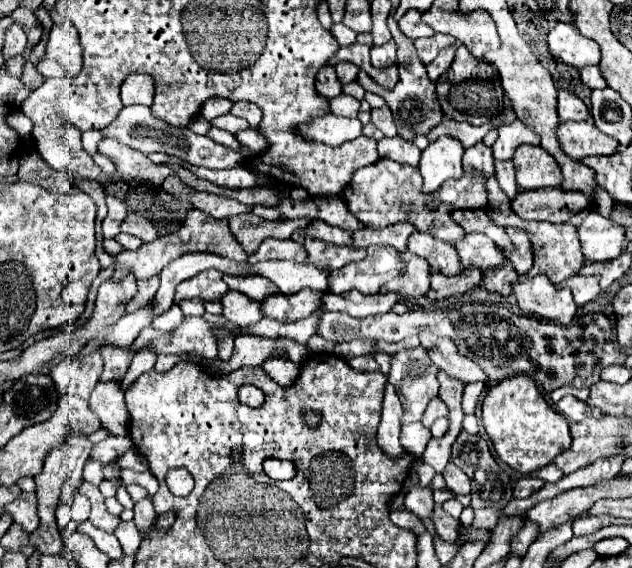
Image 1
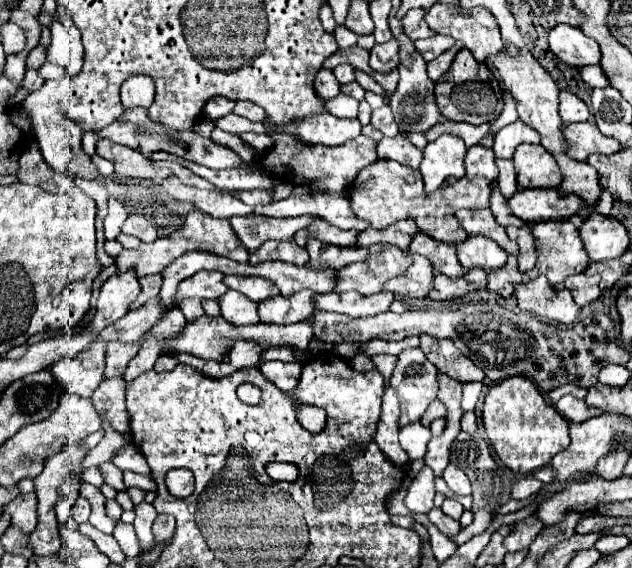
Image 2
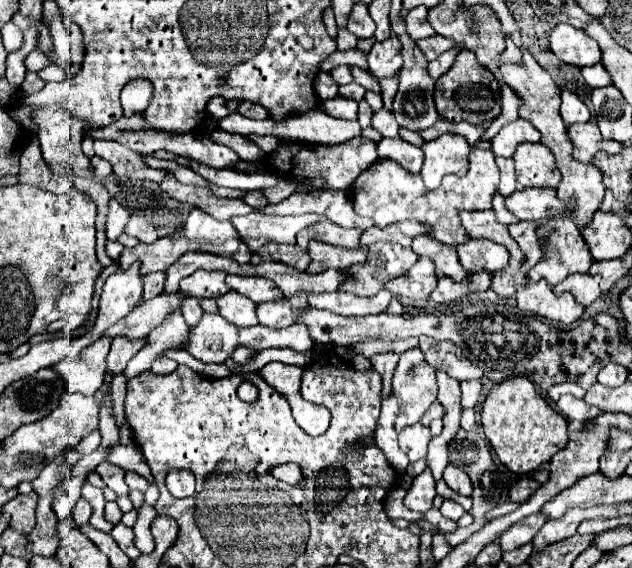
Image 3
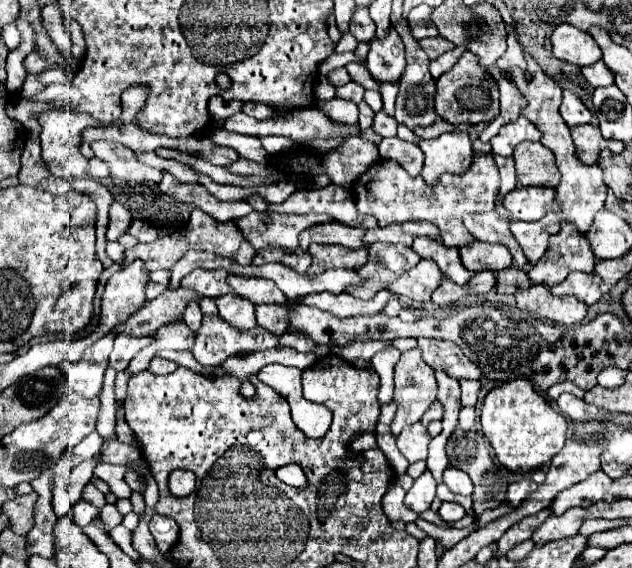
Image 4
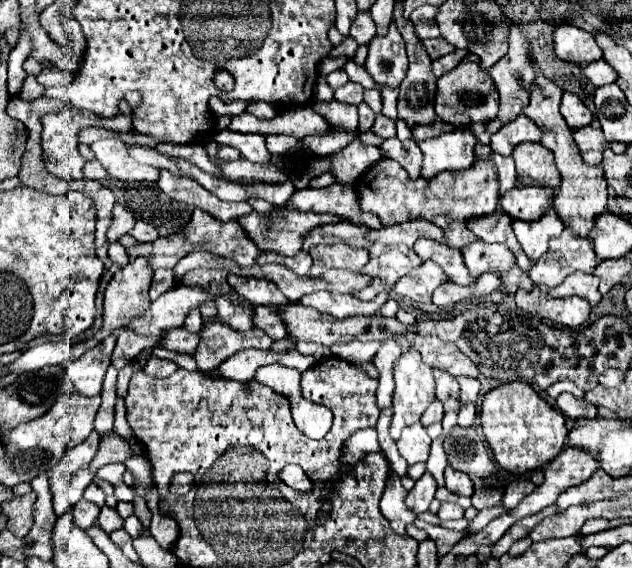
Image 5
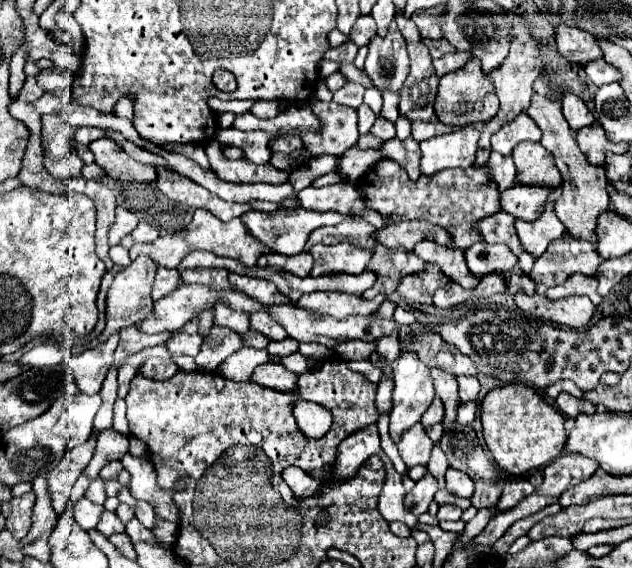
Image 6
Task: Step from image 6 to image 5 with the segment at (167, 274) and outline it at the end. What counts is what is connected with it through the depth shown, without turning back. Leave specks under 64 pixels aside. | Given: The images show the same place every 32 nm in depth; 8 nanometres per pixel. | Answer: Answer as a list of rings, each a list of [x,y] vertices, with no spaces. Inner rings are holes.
[[[156,270],[154,276],[152,276],[152,286],[148,290],[150,300],[156,300],[160,294],[164,294],[170,288],[174,288],[174,274],[172,274],[172,270]]]

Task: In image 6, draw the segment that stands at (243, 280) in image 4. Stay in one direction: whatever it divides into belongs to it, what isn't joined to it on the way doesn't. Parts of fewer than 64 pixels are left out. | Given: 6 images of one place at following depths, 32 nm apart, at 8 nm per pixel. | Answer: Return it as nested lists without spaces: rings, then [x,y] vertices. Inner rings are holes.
[[[230,274],[228,280],[230,280],[232,288],[244,292],[246,296],[250,296],[252,300],[258,300],[264,306],[270,306],[270,304],[288,304],[290,302],[268,280],[258,280],[258,278],[250,278],[250,276],[238,276],[238,274]]]

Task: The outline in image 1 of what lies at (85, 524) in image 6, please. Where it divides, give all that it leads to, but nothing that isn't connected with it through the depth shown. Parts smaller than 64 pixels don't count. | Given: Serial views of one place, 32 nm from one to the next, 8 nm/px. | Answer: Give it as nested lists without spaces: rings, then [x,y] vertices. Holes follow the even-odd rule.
[[[78,492],[72,500],[72,520],[80,524],[88,518],[88,514],[90,514],[90,500],[86,500],[86,496]]]

